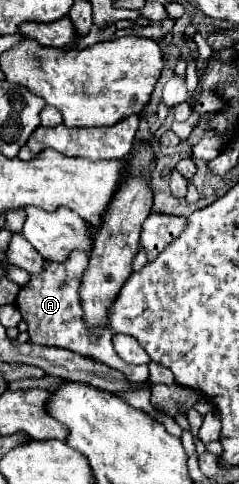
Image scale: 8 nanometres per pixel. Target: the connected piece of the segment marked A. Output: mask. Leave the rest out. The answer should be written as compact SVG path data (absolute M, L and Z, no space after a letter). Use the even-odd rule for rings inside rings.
M72 251L70 259L66 259L66 263L46 261L42 273L30 275L30 281L24 287L20 287L16 307L20 309L22 319L28 323L30 341L38 343L38 345L54 345L54 347L70 349L70 351L80 353L80 355L102 359L102 363L110 365L112 369L122 371L134 383L148 381L148 367L126 365L118 357L118 353L112 347L114 333L110 327L106 327L102 331L100 329L86 331L86 327L82 323L82 307L80 307L80 295L78 295L80 279L82 279L86 265L88 265L88 253L86 251Z

